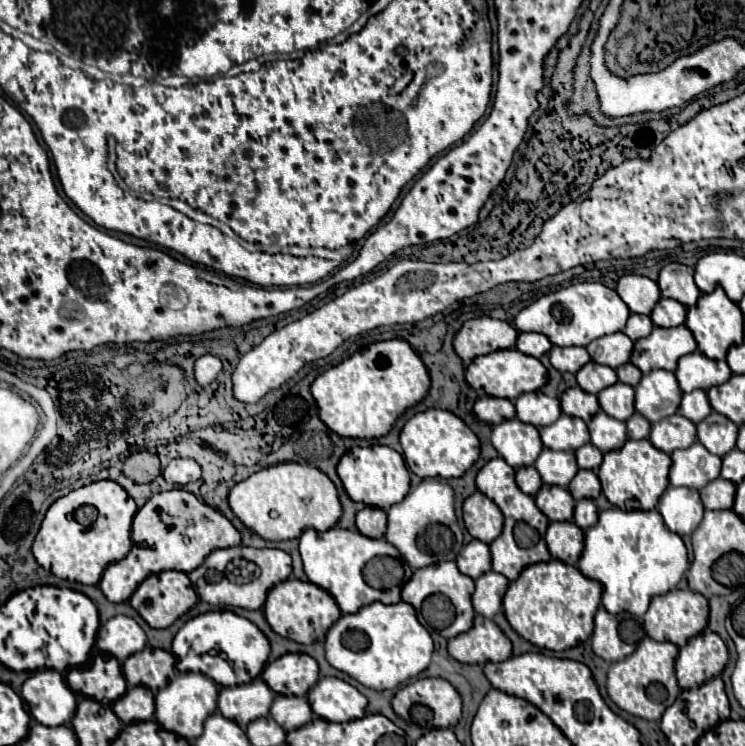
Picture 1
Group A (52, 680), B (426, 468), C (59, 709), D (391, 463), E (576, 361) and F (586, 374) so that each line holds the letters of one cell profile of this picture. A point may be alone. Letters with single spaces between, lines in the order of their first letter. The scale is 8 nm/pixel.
A C
B
D
E
F

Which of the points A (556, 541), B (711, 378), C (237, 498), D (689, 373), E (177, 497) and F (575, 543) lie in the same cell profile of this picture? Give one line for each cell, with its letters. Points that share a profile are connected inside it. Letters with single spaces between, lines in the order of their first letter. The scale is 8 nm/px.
A F
B D
C
E

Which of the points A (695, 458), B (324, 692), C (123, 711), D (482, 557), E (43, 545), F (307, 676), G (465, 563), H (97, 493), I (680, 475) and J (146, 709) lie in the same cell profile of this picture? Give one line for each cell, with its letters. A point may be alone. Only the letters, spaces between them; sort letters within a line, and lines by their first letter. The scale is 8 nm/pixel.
A I
B
C J
D G
E H
F

